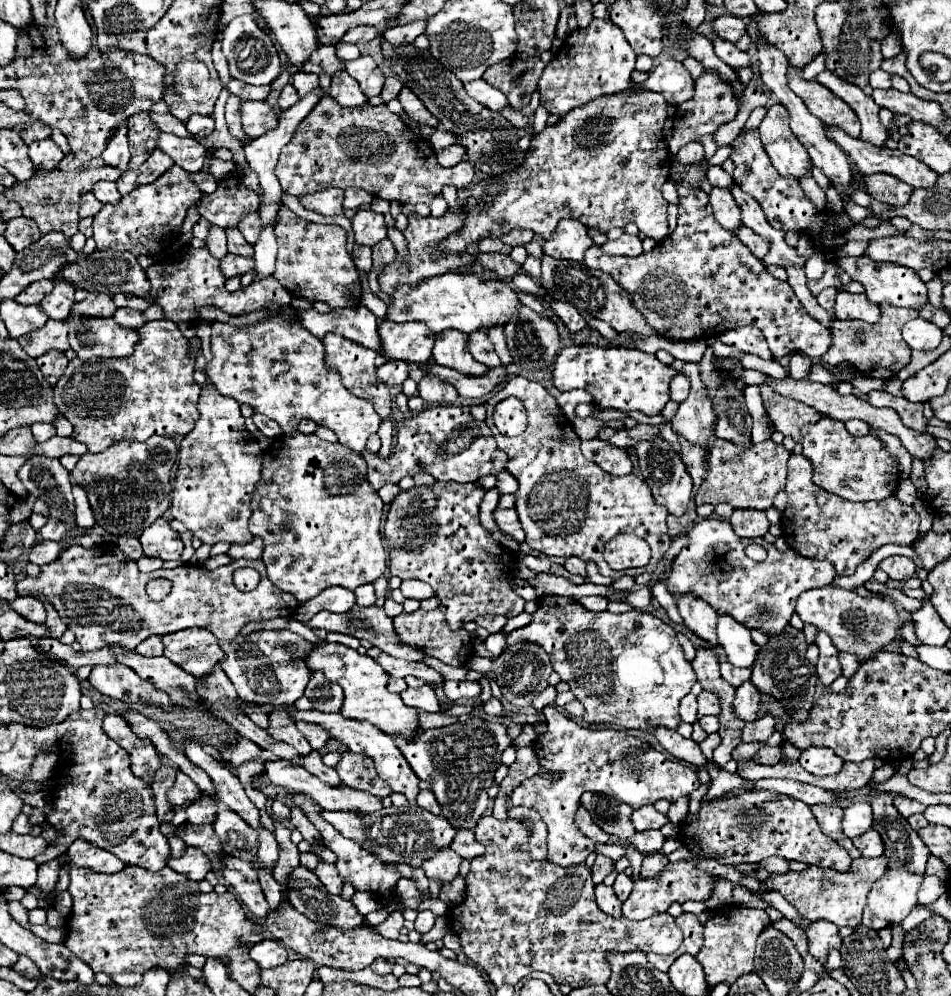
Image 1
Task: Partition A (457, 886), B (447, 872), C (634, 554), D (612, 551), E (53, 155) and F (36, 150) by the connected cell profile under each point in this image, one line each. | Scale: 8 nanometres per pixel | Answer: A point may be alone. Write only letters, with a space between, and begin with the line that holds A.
A
B
C D
E F

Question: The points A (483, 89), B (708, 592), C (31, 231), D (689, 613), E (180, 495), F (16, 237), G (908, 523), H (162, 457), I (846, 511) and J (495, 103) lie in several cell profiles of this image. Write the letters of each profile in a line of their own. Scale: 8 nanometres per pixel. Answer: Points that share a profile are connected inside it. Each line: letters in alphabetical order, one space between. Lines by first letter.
A J
B
C F
D
E
G I
H

